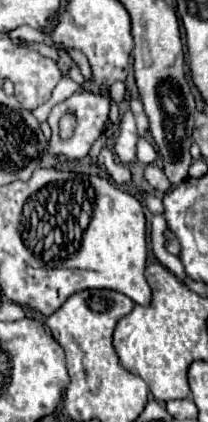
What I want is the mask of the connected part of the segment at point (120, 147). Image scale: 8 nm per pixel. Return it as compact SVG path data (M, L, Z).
M128 110L121 118L119 129L112 139L112 149L118 155L118 159L124 165L134 163L136 159L136 141L138 141L138 133L136 133L136 121L132 111Z

